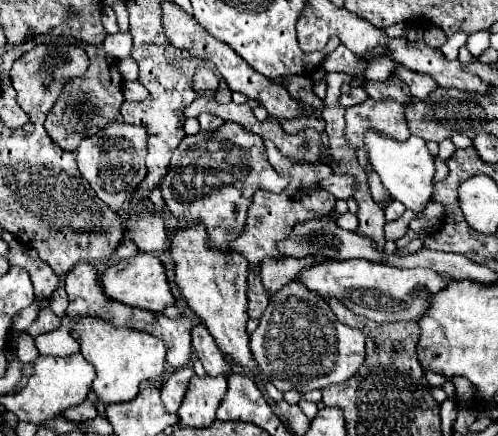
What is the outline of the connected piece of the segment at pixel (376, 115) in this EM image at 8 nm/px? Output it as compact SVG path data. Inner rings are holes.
M367 99L365 103L347 107L345 121L347 121L345 139L353 147L357 163L365 171L373 171L369 167L369 157L363 145L365 129L373 129L373 131L377 129L383 135L389 135L391 139L397 139L397 141L405 141L411 135L405 121L405 107L401 103L395 103L393 99L385 99L381 103Z

